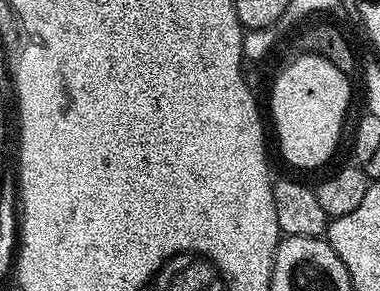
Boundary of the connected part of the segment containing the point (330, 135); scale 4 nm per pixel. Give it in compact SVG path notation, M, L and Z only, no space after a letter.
M302 52L301 57L297 57L277 78L273 81L273 94L269 97L269 109L273 112L273 125L277 128L277 141L281 144L281 153L285 156L285 161L289 165L294 165L297 169L317 169L320 165L325 165L333 157L333 152L337 149L337 144L341 141L341 128L345 125L345 116L349 113L349 100L353 97L353 89L349 86L350 78L343 71L339 71L339 67L335 67L335 63L331 63L327 59L317 56L316 53Z

